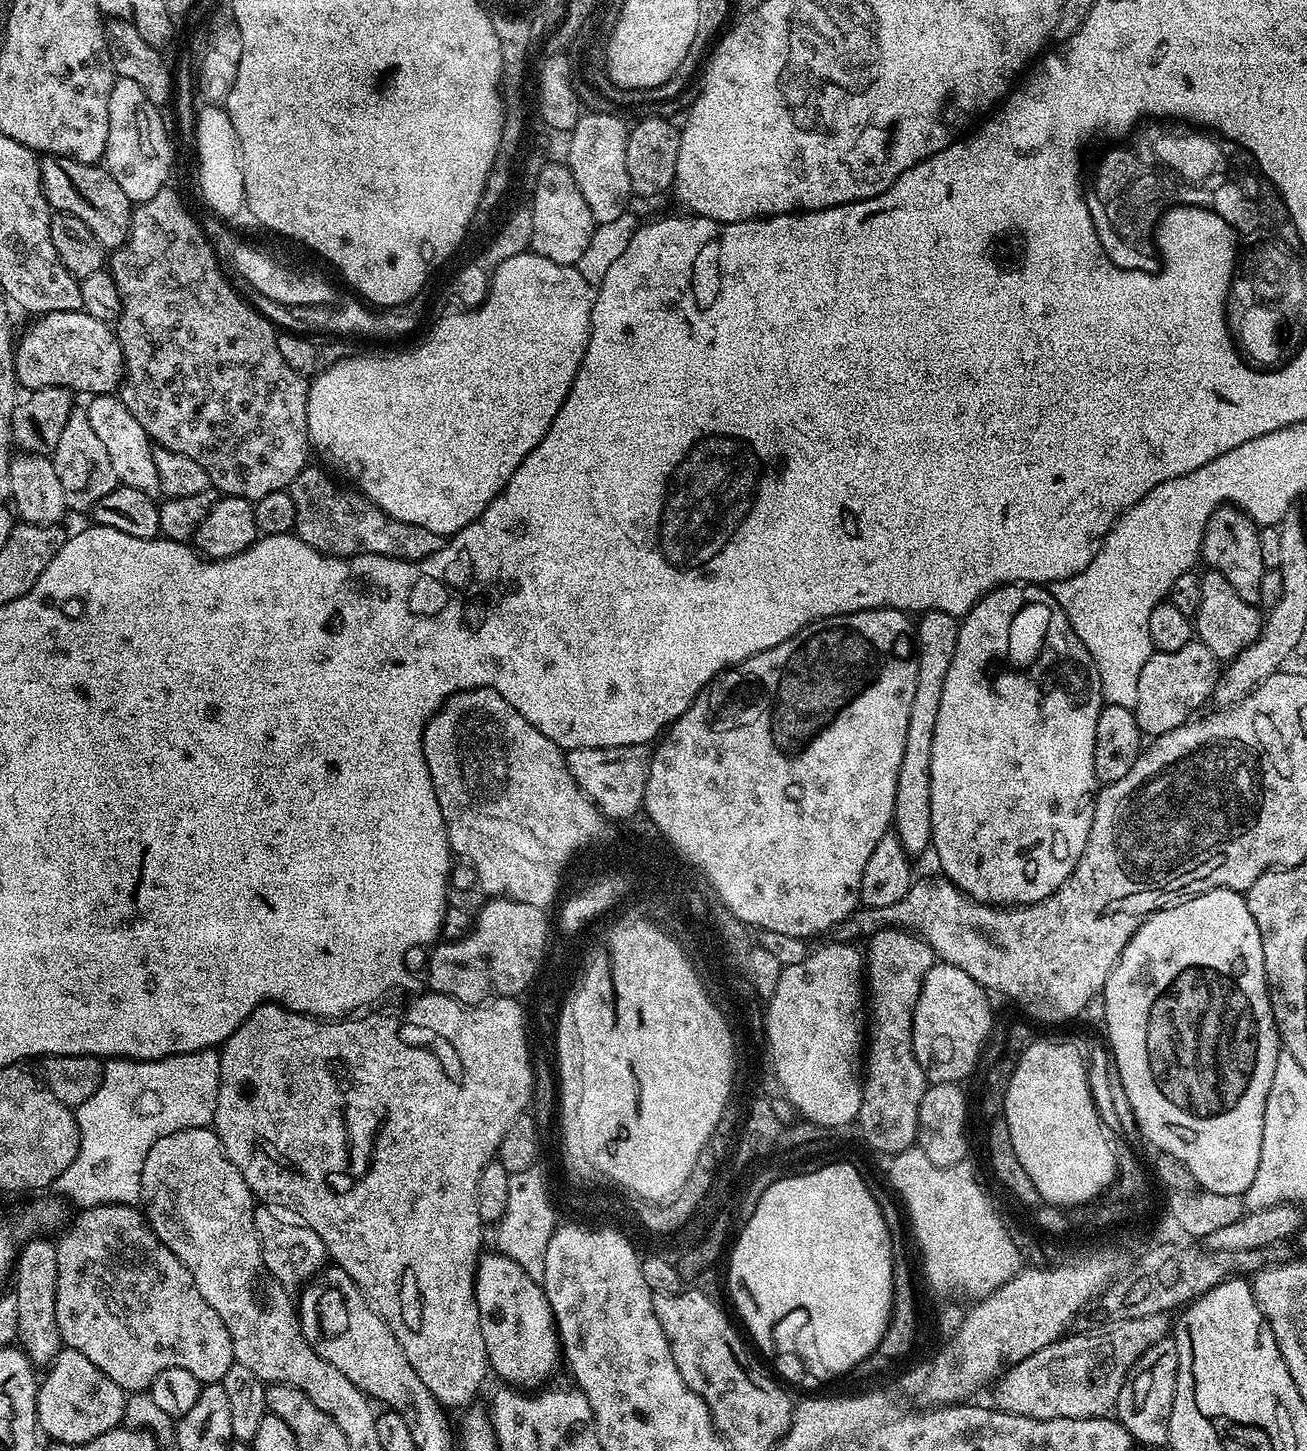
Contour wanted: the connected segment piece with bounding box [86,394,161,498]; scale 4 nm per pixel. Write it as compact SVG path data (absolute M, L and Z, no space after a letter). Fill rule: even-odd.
M96 394L86 404L88 421L98 434L98 442L106 454L110 454L108 467L114 470L117 481L125 488L142 490L142 494L153 498L161 495L158 467L154 462L154 444L146 431L141 429L138 418L130 414L123 400L116 394Z

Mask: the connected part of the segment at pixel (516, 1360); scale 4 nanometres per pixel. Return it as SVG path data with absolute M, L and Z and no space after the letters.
M500 1251L481 1255L476 1262L476 1301L488 1366L508 1386L538 1386L562 1364L560 1337L543 1287Z

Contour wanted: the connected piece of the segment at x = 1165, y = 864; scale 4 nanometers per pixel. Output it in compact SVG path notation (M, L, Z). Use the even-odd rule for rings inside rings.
M1189 722L1184 724L1184 734L1182 734L1182 726L1178 726L1166 734L1155 737L1149 743L1152 745L1149 748L1147 745L1141 751L1138 762L1134 762L1130 774L1118 778L1118 782L1103 785L1097 791L1094 818L1090 826L1090 838L1086 842L1086 850L1082 850L1082 858L1078 858L1070 878L1066 878L1063 886L1044 900L1023 906L980 904L977 900L971 900L962 889L955 888L947 876L943 874L924 876L921 880L920 877L913 879L908 893L903 898L898 898L894 906L857 907L848 919L836 925L835 939L840 942L856 942L859 941L859 936L870 938L875 932L881 932L885 926L911 930L928 943L933 957L939 958L950 966L958 966L958 970L966 970L966 974L970 974L970 978L977 980L981 988L991 990L993 993L1001 992L1002 995L1009 996L1020 1004L1033 1004L1037 1014L1045 1016L1048 1020L1068 1020L1071 1016L1080 1016L1090 998L1103 993L1104 984L1110 978L1113 966L1118 962L1122 950L1134 934L1132 928L1139 930L1136 916L1144 914L1149 917L1153 912L1159 912L1161 908L1171 908L1177 903L1174 894L1170 894L1170 890L1176 888L1176 884L1180 884L1176 882L1176 864L1184 848L1188 848L1190 840L1196 842L1196 838L1192 836L1204 832L1208 826L1214 826L1214 810L1210 812L1210 806L1206 812L1198 810L1198 806L1190 806L1200 798L1190 800L1190 796L1180 798L1180 794L1176 794L1178 798L1178 804L1176 804L1174 802L1176 798L1170 798L1168 802L1166 792L1164 796L1162 794L1158 798L1154 796L1154 788L1166 790L1168 786L1182 788L1186 784L1186 782L1168 782L1164 778L1158 778L1158 774L1162 774L1158 770L1164 764L1174 762L1182 754L1190 752L1190 750L1182 750L1182 736L1184 738L1186 734L1192 736L1192 732L1196 732L1196 728ZM1126 804L1134 804L1144 812L1142 814L1144 822L1140 822L1142 824L1140 836L1136 844L1132 844L1132 848L1130 846L1126 848L1124 844L1120 844L1120 838L1126 838L1126 834L1118 836L1118 826L1116 826L1120 824L1118 820L1120 808Z

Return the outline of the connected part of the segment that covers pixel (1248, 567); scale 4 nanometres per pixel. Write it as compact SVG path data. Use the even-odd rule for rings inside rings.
M1231 506L1216 509L1204 531L1204 545L1200 548L1200 554L1211 571L1222 574L1222 578L1230 582L1238 598L1260 604L1260 587L1266 569L1262 562L1260 528L1248 515Z

